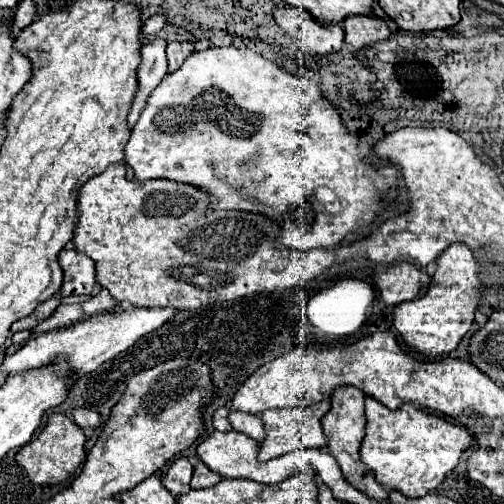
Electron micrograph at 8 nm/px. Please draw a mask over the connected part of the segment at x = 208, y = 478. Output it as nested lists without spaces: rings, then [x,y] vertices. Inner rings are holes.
[[[198,463],[194,467],[194,477],[192,477],[192,489],[204,489],[210,485],[216,485],[222,477],[214,471],[210,471],[204,463]]]

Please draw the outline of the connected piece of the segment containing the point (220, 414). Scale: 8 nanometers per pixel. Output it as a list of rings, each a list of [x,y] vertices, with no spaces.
[[[220,407],[220,409],[214,411],[212,423],[214,423],[214,427],[216,427],[218,431],[230,431],[230,429],[232,429],[232,425],[228,423],[228,413],[230,413],[228,407]]]

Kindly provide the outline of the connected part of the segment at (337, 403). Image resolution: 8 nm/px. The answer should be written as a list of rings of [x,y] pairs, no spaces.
[[[340,385],[340,387],[334,389],[330,401],[332,401],[332,409],[322,417],[322,427],[324,427],[326,439],[328,439],[330,455],[338,461],[338,465],[342,469],[342,475],[348,479],[348,483],[352,487],[356,487],[358,491],[362,491],[370,499],[384,503],[388,491],[382,485],[376,483],[374,473],[370,473],[370,469],[362,463],[360,453],[358,453],[360,441],[362,441],[362,435],[364,435],[364,425],[366,425],[366,419],[364,419],[364,393],[362,393],[362,389],[352,387],[352,385]]]

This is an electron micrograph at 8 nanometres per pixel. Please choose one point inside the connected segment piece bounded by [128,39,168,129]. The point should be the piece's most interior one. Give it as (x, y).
(152, 68)

